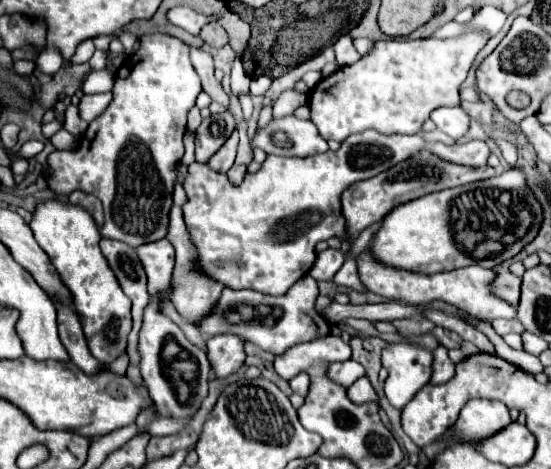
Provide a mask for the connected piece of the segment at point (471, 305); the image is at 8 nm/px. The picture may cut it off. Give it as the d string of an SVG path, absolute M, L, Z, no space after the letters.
M366 248L362 254L356 256L356 266L358 266L358 276L360 276L362 286L368 292L374 292L374 294L380 294L386 298L400 298L410 304L428 304L432 300L444 300L444 302L468 312L470 316L476 316L482 320L494 320L494 318L512 320L512 318L516 318L516 306L508 304L506 300L502 302L492 292L496 272L486 270L482 266L476 266L476 264L466 266L466 268L458 268L452 272L420 274L420 272L408 272L408 270L400 270L394 266L386 266L382 262L378 262L376 258L372 258L370 248Z

